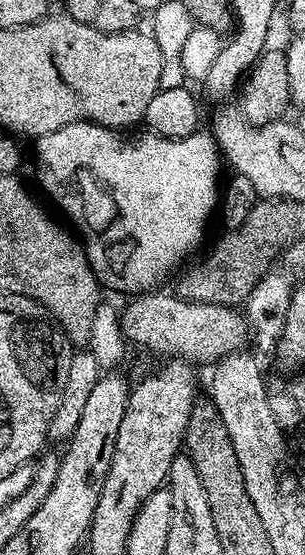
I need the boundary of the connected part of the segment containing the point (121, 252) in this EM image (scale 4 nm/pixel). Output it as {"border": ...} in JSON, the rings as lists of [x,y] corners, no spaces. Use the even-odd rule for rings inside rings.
{"border":[[[72,123],[63,129],[55,129],[55,133],[42,135],[36,140],[37,179],[41,182],[42,189],[65,210],[66,217],[74,223],[72,226],[75,228],[76,234],[83,240],[85,253],[89,256],[89,263],[93,266],[93,271],[97,275],[98,284],[102,288],[110,287],[113,291],[126,291],[126,296],[136,297],[142,293],[149,293],[160,288],[162,286],[161,282],[169,274],[172,276],[190,258],[188,255],[204,241],[205,230],[209,227],[209,218],[212,215],[214,218],[219,207],[217,174],[220,173],[221,167],[223,168],[223,156],[217,149],[216,139],[205,129],[198,129],[194,135],[188,135],[182,139],[156,135],[154,131],[148,129],[141,129],[138,135],[129,134],[133,133],[126,133],[124,130],[112,127],[104,127],[98,123]]]}

